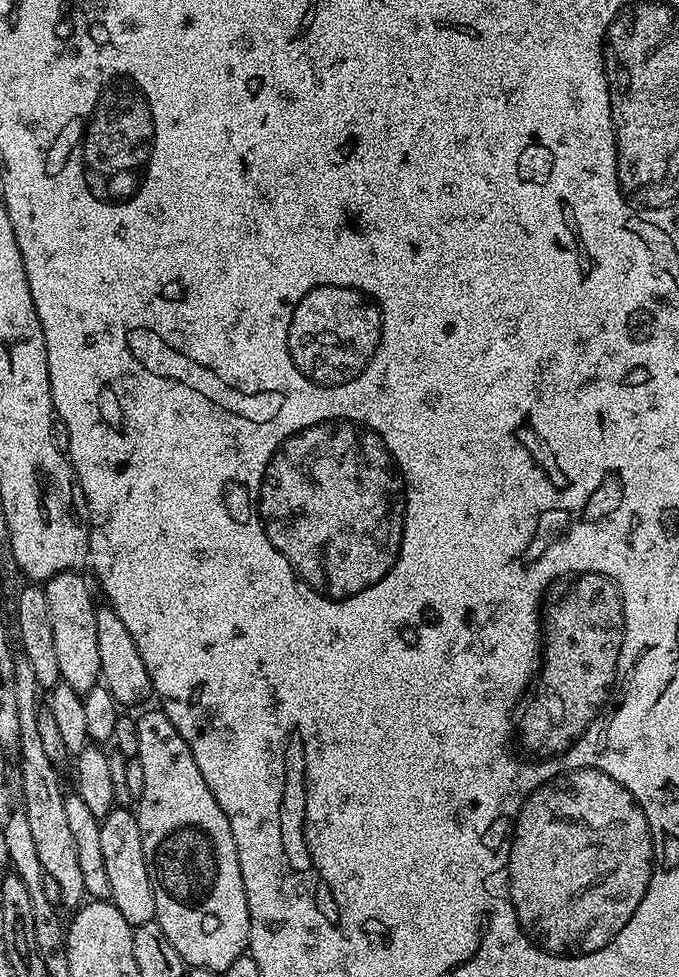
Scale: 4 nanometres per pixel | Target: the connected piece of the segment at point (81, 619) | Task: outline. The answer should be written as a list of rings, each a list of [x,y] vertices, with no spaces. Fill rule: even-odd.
[[[79,571],[63,572],[52,576],[43,585],[46,594],[46,602],[50,602],[50,626],[54,626],[54,654],[58,657],[58,670],[63,683],[69,684],[75,692],[85,693],[98,683],[101,679],[98,658],[98,637],[95,612],[97,601],[92,601],[92,592],[88,589],[86,581],[80,577]]]

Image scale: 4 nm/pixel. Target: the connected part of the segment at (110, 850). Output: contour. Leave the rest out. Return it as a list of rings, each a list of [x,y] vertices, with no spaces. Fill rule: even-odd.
[[[124,806],[113,807],[100,822],[102,858],[106,861],[106,875],[110,878],[110,902],[130,925],[155,921],[154,890],[148,880],[148,867],[142,850],[142,834],[135,811]]]

